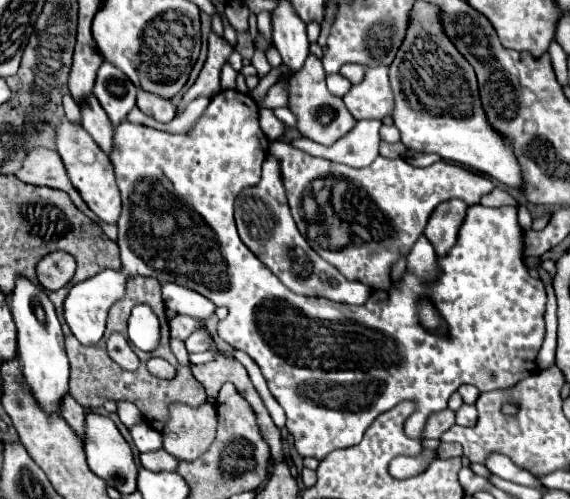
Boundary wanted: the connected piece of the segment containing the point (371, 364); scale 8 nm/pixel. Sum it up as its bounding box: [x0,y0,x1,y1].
[65,90,547,460]

